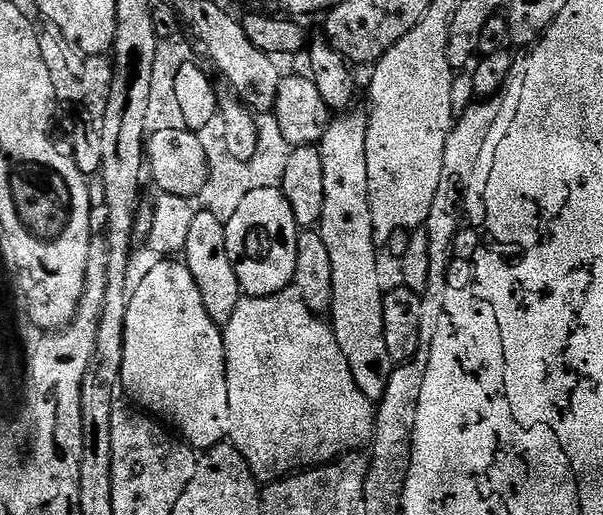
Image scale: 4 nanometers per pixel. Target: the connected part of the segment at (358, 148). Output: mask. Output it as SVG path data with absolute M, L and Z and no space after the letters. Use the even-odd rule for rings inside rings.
M335 119L326 129L321 141L323 165L325 168L335 165L335 169L339 169L339 177L335 177L339 185L324 185L324 209L317 229L328 247L329 260L332 263L332 300L329 309L338 317L333 321L335 338L345 351L345 359L349 359L349 367L353 371L353 379L357 379L357 387L371 402L378 403L383 400L391 373L397 365L391 360L389 347L386 345L385 323L389 318L384 313L385 286L383 287L383 281L379 278L379 253L375 250L377 242L371 214L371 182L363 185L363 154L367 152L367 134L363 132L363 124L366 122ZM347 165L355 165L355 173L359 173L359 177L351 177L355 185L343 185L343 181L347 181L347 177L343 177L343 173L347 173Z

